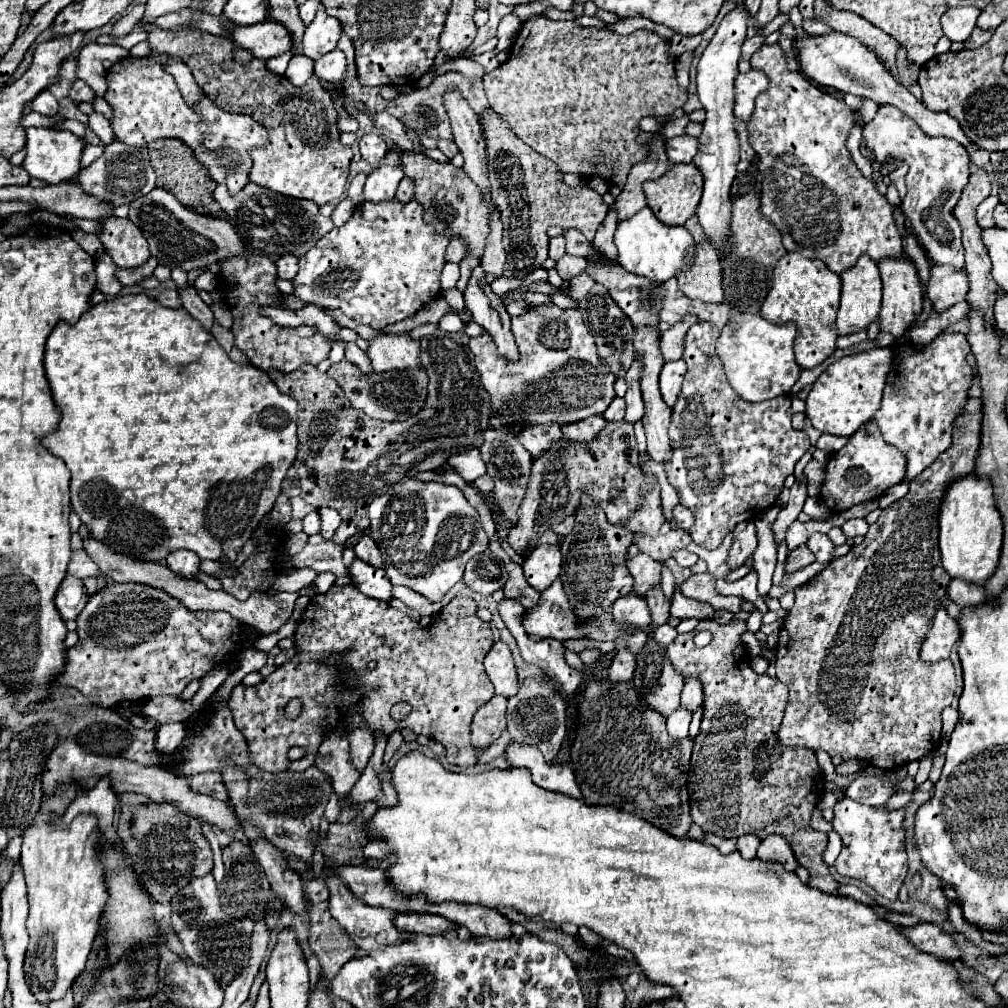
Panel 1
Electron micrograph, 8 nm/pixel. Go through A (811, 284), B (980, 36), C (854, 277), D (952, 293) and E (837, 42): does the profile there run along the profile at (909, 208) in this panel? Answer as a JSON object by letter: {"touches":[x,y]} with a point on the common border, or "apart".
{"A":"apart","B":"apart","C":"apart","D":{"touches":[948,265]},"E":{"touches":[921,127]}}

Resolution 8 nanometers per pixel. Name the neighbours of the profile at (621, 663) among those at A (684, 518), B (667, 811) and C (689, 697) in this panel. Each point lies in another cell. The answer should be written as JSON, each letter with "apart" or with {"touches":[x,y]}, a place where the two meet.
{"A":"apart","B":{"touches":[617,681]},"C":"apart"}

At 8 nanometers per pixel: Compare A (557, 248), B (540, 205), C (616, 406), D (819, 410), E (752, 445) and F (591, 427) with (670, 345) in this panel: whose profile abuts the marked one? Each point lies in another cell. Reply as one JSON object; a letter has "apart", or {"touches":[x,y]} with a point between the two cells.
{"A":"apart","B":"apart","C":"apart","D":"apart","E":{"touches":[685,337]},"F":"apart"}

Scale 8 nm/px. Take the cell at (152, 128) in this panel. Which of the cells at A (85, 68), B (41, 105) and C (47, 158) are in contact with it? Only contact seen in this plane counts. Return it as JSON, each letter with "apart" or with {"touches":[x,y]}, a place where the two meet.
{"A":{"touches":[107,84]},"B":"apart","C":"apart"}

